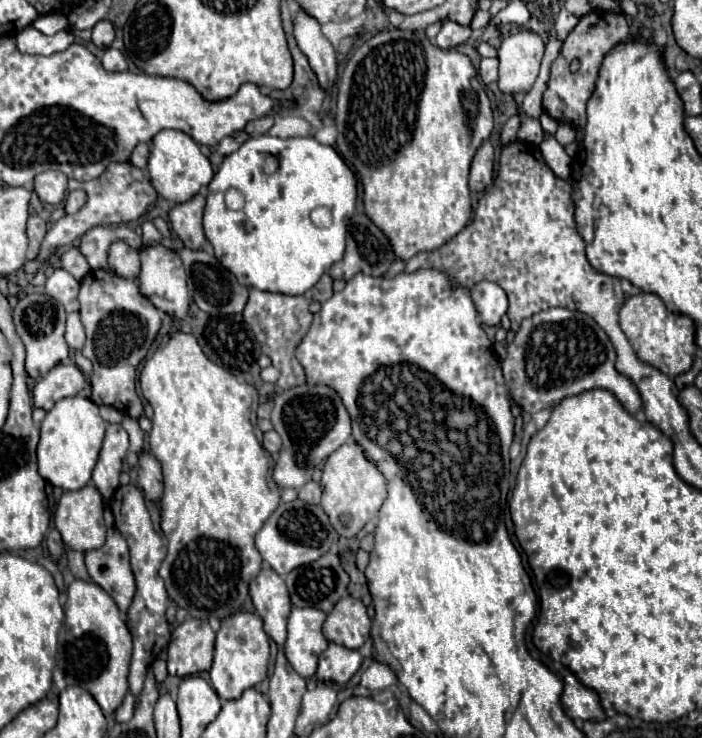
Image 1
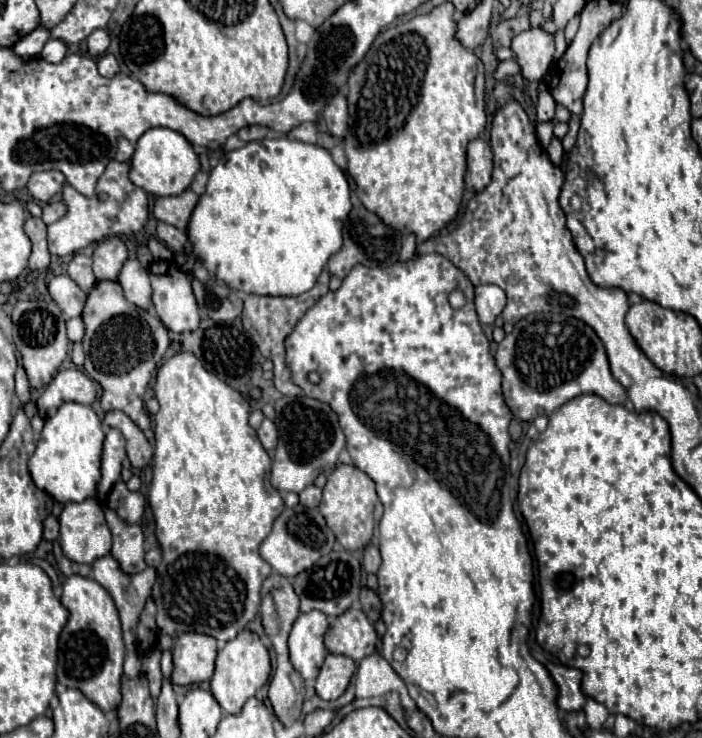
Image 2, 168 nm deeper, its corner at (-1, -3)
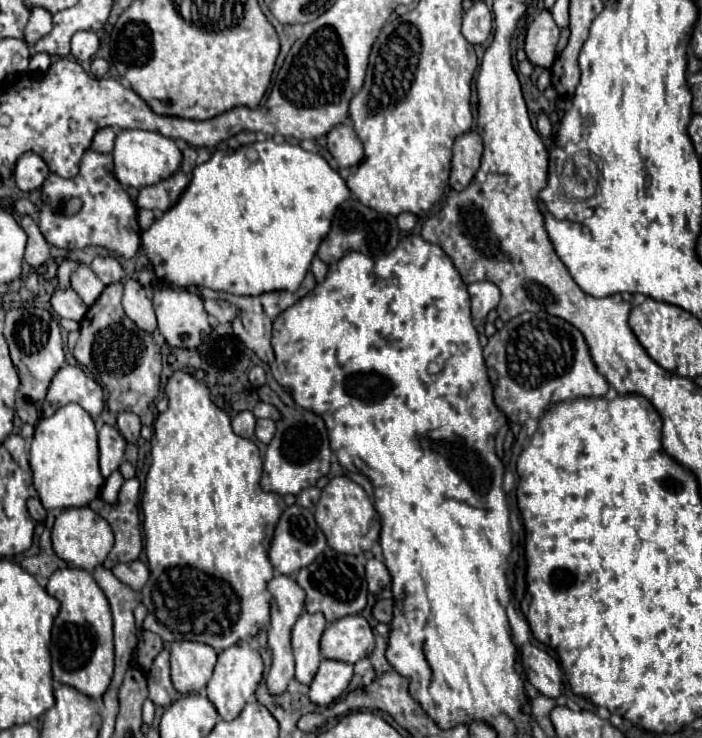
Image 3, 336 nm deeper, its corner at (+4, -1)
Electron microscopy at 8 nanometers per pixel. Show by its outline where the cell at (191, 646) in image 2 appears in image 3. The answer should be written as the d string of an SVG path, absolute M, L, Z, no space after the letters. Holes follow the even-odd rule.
M175 641L171 651L171 681L179 693L201 691L213 675L217 653L209 645L195 641Z

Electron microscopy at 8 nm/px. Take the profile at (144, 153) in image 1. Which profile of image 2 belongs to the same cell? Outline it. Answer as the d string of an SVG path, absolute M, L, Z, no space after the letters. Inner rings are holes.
M120 139L116 159L118 159L118 161L126 161L126 163L128 163L128 161L132 159L132 155L134 155L134 145L132 145L130 141L126 141L126 139Z

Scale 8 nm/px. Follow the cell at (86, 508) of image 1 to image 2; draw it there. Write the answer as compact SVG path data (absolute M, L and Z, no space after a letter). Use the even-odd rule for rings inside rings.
M88 497L80 503L66 503L60 513L60 545L64 555L76 563L92 563L102 555L108 555L112 549L110 529L104 521L102 505L96 497Z

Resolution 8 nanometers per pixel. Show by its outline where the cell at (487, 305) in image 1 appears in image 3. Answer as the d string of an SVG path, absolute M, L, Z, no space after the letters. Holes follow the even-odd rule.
M489 281L471 283L469 295L471 295L471 313L475 319L485 319L487 313L497 307L497 301L501 297L497 293L497 287L489 285Z

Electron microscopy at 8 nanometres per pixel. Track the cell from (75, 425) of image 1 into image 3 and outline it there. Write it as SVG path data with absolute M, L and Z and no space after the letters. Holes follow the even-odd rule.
M69 403L55 411L51 417L43 417L33 435L29 465L33 471L33 485L41 491L41 503L45 509L67 509L85 507L99 493L105 477L99 471L99 449L97 429L93 419L81 405Z

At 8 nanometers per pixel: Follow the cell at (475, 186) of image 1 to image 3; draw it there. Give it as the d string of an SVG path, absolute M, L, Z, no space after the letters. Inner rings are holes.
M467 131L455 139L449 187L453 187L455 191L461 191L465 189L465 185L469 185L469 181L479 169L481 153L483 153L483 143L481 143L479 133Z

